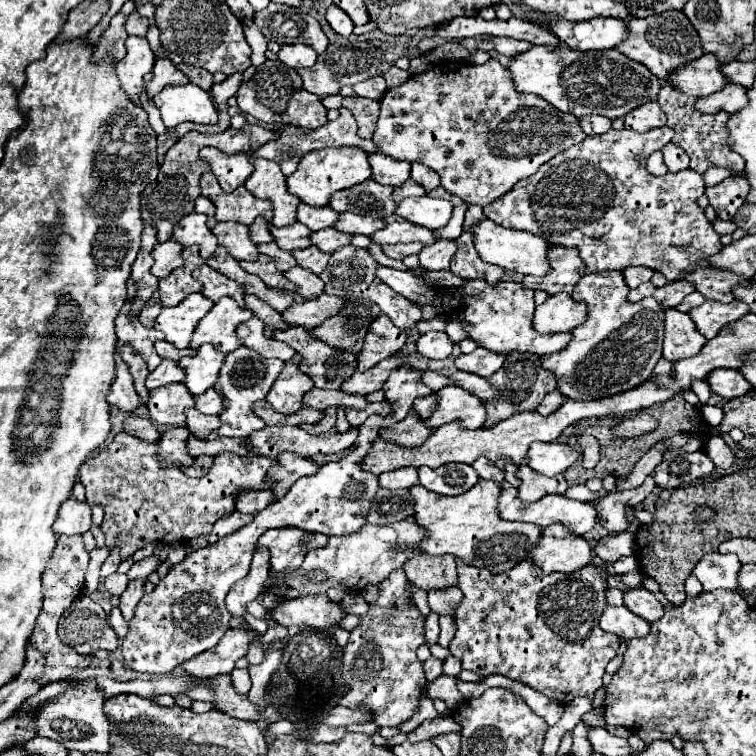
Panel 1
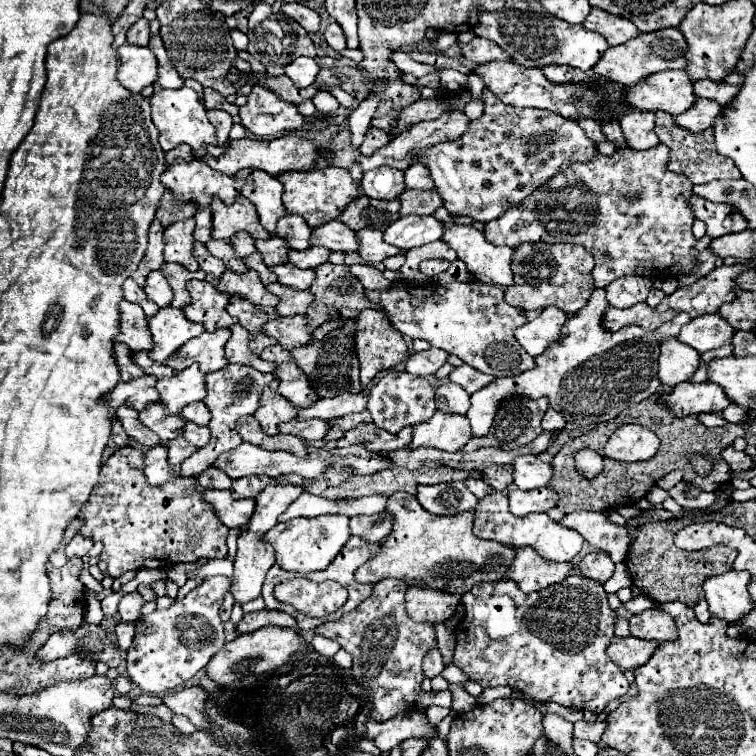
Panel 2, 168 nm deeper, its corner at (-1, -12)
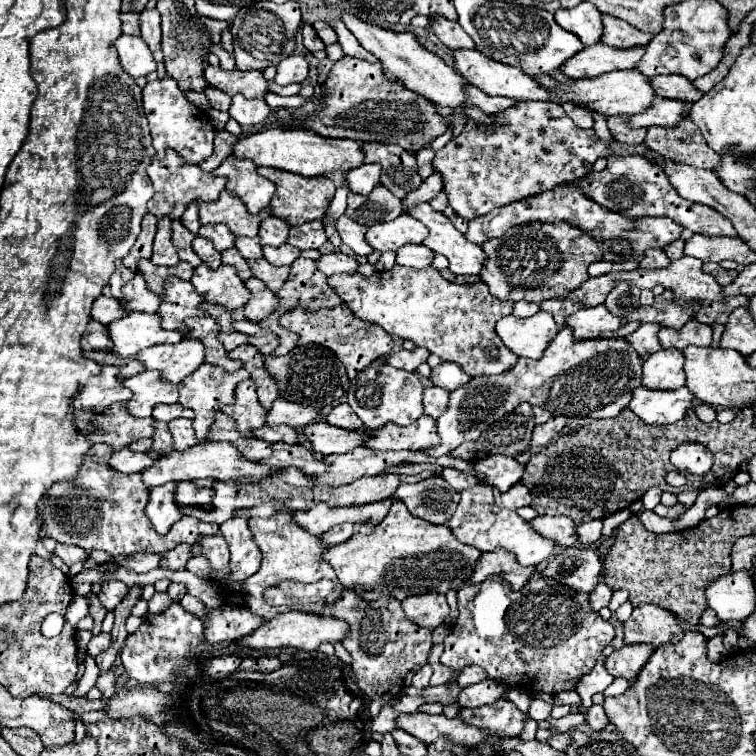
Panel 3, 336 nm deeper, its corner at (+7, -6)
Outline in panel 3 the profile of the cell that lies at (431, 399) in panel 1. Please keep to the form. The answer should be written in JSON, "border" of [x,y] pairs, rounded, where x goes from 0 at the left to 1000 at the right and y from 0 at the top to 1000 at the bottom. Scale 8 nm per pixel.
{"border":[[[431,558],[407,561],[399,571],[413,585],[413,593],[429,603],[452,601],[466,593],[481,590],[481,579],[487,577],[481,569],[450,569]]]}

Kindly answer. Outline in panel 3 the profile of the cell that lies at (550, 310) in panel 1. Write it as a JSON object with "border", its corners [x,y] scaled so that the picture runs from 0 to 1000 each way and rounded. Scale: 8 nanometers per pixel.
{"border":[[[714,410],[701,421],[683,421],[669,418],[656,429],[659,444],[667,450],[667,455],[683,468],[693,474],[712,476],[720,466],[720,460],[728,455],[728,450],[738,439],[738,429],[733,426],[730,415]]]}

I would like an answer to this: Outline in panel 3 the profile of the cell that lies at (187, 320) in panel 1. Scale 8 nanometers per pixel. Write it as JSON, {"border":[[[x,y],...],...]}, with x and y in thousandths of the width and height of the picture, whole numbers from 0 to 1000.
{"border":[[[169,413],[164,421],[148,426],[143,431],[143,439],[151,452],[148,466],[159,468],[161,474],[180,471],[185,463],[198,460],[204,455],[238,452],[243,447],[243,439],[238,437],[212,434],[209,415],[185,415],[185,413]]]}

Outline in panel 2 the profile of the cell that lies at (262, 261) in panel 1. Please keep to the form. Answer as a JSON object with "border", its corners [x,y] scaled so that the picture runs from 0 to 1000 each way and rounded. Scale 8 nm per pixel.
{"border":[[[296,357],[286,384],[302,389],[304,394],[307,392],[323,394],[323,397],[328,397],[339,405],[347,405],[347,407],[362,407],[365,405],[365,392],[357,392],[352,378],[344,376],[344,368],[333,357],[328,357],[323,362],[310,362],[310,360]]]}

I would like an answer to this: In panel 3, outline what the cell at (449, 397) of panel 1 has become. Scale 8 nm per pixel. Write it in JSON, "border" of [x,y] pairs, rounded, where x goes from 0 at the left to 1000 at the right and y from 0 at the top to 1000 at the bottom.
{"border":[[[561,548],[542,563],[511,561],[503,569],[487,569],[489,579],[481,590],[495,595],[566,595],[569,590],[582,587],[582,577],[577,569],[577,556]]]}

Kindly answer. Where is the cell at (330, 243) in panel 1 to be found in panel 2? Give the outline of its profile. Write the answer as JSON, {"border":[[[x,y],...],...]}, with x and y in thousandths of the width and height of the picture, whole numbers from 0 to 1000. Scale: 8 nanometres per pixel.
{"border":[[[405,328],[399,333],[381,333],[381,347],[394,354],[418,354],[421,349],[429,349],[434,344],[437,333],[431,328]]]}

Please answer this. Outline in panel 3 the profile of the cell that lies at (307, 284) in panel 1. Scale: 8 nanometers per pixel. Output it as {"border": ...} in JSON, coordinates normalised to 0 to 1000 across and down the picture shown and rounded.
{"border":[[[331,368],[325,373],[325,378],[333,386],[331,399],[323,405],[323,415],[328,423],[333,426],[344,426],[349,423],[354,415],[360,415],[360,410],[365,410],[365,405],[370,405],[370,394],[365,394],[362,386],[357,386],[349,373],[344,373],[341,368]]]}

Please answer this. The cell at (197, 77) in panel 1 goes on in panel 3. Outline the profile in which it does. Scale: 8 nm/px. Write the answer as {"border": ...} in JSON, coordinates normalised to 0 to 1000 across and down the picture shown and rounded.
{"border":[[[275,114],[275,116],[270,119],[270,124],[272,124],[272,130],[278,132],[278,140],[280,140],[280,143],[294,146],[294,148],[299,148],[299,146],[304,143],[304,127],[302,127],[302,124],[296,124],[296,122],[291,122],[291,119],[280,116],[280,114]]]}

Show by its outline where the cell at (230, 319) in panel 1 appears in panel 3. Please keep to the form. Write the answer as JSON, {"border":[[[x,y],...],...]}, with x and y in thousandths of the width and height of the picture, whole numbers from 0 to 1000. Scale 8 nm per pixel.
{"border":[[[241,447],[233,455],[206,455],[180,471],[193,489],[212,489],[222,505],[241,505],[270,481],[270,455],[262,447]]]}

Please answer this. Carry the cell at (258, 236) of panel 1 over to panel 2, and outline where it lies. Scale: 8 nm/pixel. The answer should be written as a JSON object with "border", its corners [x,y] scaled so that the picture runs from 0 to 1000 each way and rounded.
{"border":[[[315,307],[312,312],[304,315],[304,320],[307,320],[307,325],[310,325],[310,331],[312,331],[312,336],[315,336],[317,341],[339,333],[336,317],[333,317],[333,312],[331,312],[328,307]]]}

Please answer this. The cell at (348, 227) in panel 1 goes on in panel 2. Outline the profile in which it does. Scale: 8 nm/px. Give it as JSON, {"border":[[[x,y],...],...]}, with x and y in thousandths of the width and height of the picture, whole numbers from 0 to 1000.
{"border":[[[439,291],[418,304],[413,304],[413,325],[429,325],[437,333],[463,333],[474,328],[474,317],[468,304],[463,304],[455,294]]]}

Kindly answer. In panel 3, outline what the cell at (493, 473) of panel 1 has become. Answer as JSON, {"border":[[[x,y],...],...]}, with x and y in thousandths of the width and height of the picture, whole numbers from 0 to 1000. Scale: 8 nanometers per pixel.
{"border":[[[587,619],[585,632],[606,651],[619,648],[619,646],[632,640],[632,632],[627,627],[616,627],[616,624],[608,624],[608,622],[601,622],[601,619]]]}

